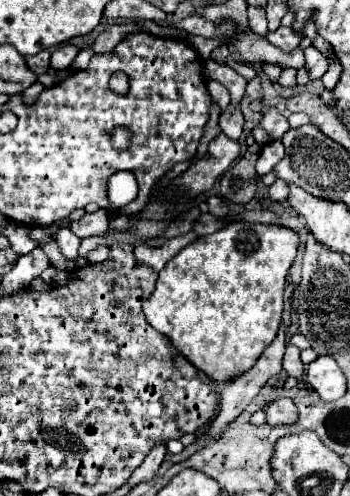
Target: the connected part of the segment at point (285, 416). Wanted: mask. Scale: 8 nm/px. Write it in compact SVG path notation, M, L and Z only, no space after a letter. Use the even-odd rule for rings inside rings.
M274 398L262 406L262 412L266 414L266 422L276 424L292 424L296 422L298 410L292 402L292 398Z

